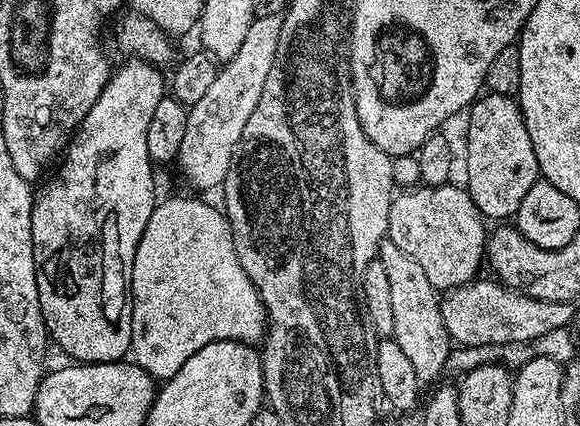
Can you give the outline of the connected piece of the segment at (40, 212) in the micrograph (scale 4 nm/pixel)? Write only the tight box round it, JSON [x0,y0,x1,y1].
[31,56,165,363]

